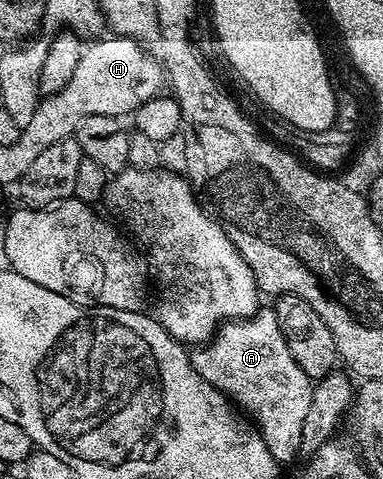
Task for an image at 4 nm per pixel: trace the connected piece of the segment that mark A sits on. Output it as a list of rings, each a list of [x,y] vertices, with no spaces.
[[[261,307],[254,316],[243,321],[227,322],[211,341],[191,350],[190,360],[194,371],[198,371],[206,383],[213,385],[251,418],[276,461],[287,463],[300,453],[302,422],[306,419],[306,411],[310,411],[314,381],[302,371],[302,367],[298,367],[298,363],[294,363],[294,355],[290,355],[290,347],[286,347],[286,339],[282,339],[275,308]]]

